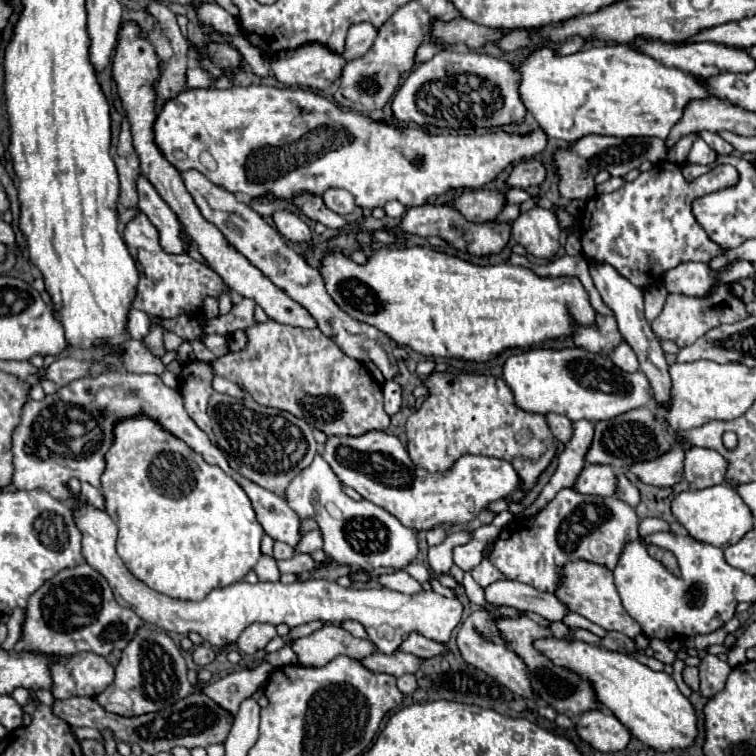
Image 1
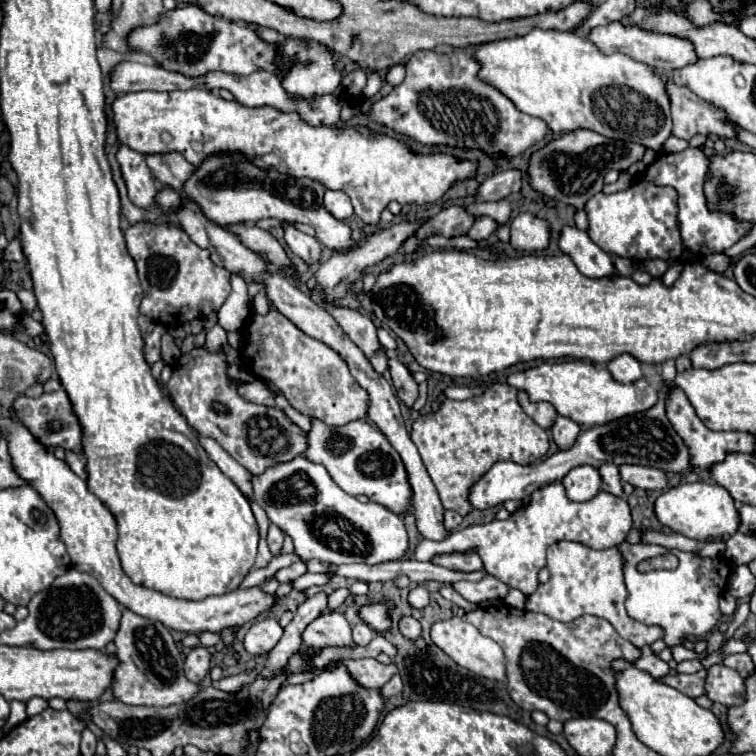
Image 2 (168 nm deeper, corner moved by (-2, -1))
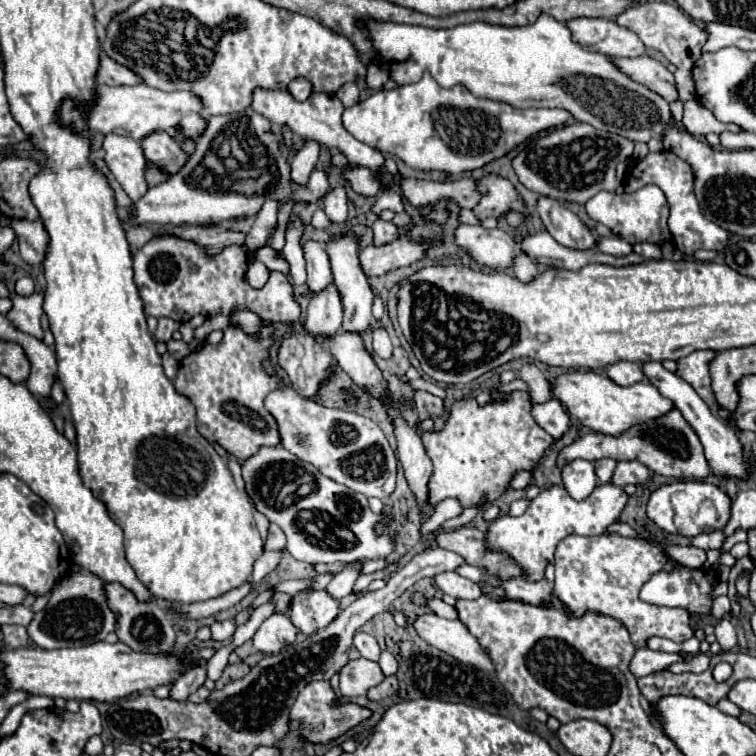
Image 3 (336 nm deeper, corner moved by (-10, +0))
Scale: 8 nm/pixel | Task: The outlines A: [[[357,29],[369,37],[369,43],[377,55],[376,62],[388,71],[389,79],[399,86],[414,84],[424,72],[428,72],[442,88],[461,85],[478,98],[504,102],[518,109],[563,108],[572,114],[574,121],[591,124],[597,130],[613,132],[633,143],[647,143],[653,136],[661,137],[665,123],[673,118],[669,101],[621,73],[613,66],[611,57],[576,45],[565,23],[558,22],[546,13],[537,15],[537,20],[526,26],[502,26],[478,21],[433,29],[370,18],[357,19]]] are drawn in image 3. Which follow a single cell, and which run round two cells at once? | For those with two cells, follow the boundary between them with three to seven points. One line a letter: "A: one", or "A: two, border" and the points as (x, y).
A: one

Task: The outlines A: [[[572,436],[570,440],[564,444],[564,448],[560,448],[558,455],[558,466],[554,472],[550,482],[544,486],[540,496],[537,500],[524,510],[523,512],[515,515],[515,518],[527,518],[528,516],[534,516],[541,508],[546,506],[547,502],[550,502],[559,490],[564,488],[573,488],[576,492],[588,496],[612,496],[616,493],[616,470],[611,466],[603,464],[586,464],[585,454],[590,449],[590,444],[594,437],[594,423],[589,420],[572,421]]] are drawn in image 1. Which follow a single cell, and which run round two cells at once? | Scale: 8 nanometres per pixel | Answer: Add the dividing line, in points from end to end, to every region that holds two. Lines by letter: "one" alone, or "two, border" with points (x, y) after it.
A: two, border (585, 463), (575, 478), (573, 487)

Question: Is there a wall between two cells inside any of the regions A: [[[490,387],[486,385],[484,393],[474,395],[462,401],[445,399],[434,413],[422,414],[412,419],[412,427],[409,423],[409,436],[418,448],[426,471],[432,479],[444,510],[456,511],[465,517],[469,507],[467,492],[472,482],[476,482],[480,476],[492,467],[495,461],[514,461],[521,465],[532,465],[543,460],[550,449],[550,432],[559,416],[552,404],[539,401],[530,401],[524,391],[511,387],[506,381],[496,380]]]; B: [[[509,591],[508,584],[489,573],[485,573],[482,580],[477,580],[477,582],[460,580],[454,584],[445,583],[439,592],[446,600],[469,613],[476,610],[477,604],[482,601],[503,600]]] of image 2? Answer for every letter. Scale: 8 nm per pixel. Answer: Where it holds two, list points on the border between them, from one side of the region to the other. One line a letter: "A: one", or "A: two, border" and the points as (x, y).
A: two, border (519, 392), (517, 394), (519, 404), (549, 433)
B: two, border (453, 584), (452, 586), (462, 596), (476, 604)

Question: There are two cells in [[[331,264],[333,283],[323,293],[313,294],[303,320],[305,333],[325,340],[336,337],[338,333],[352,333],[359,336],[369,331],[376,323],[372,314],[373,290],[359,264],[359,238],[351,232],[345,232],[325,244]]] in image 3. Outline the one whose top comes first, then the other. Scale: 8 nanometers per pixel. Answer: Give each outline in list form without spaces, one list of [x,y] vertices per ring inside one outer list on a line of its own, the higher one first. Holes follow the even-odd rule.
[[[345,232],[339,237],[325,244],[331,264],[333,283],[336,285],[337,293],[340,294],[341,306],[343,308],[343,319],[341,319],[341,331],[359,336],[369,331],[369,328],[376,323],[372,314],[374,301],[373,290],[368,279],[359,264],[359,238],[351,232]]]
[[[331,283],[323,293],[313,294],[303,320],[305,333],[325,340],[341,333],[343,308],[336,285]]]

